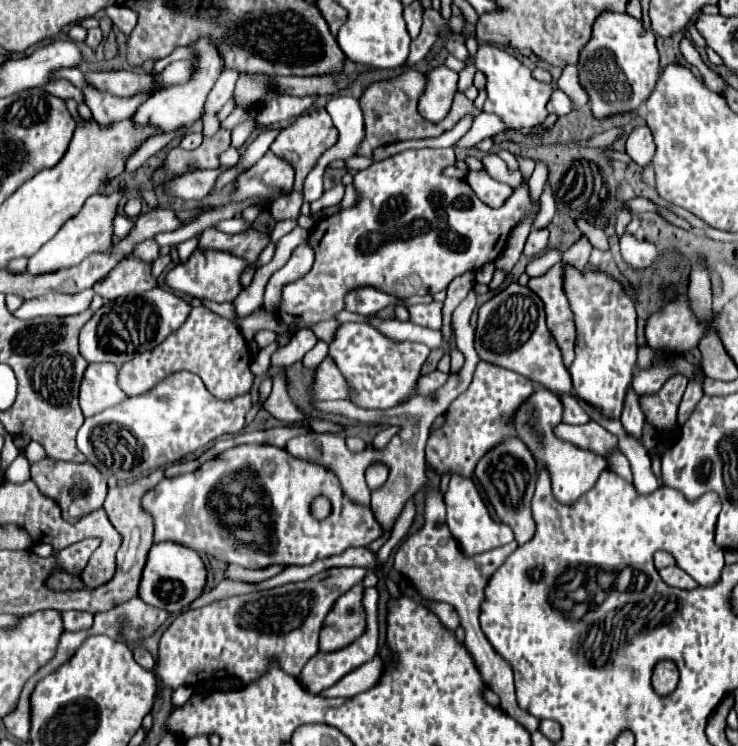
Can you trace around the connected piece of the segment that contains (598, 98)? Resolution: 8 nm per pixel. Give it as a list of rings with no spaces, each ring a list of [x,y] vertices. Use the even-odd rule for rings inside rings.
[[[602,13],[594,23],[590,43],[580,53],[578,69],[580,83],[590,95],[594,117],[604,119],[612,113],[638,109],[650,97],[660,77],[654,33],[628,13]]]

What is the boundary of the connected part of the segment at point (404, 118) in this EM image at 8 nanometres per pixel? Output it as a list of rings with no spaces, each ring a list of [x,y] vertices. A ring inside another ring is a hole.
[[[408,71],[392,81],[380,81],[380,83],[374,83],[370,85],[364,95],[360,97],[360,107],[362,107],[362,113],[364,113],[364,123],[366,123],[366,139],[362,141],[362,147],[360,147],[360,155],[366,155],[366,157],[372,157],[372,151],[380,145],[390,145],[394,141],[404,141],[404,139],[424,139],[424,137],[438,137],[446,131],[450,131],[464,115],[478,115],[480,109],[474,107],[474,103],[464,97],[464,93],[456,93],[454,97],[454,103],[452,103],[452,109],[450,113],[446,115],[444,121],[440,123],[430,123],[426,119],[422,119],[416,111],[416,103],[422,95],[422,89],[424,89],[424,75],[420,71]]]

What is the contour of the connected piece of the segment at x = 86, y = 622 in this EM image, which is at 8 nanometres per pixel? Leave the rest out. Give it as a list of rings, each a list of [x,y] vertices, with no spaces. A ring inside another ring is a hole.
[[[66,611],[62,613],[62,623],[64,623],[64,631],[82,631],[82,629],[90,629],[92,627],[92,613],[84,613],[84,611]]]

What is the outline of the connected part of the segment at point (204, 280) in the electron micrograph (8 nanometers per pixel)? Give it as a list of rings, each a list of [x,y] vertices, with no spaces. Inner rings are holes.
[[[196,249],[190,259],[184,265],[176,265],[168,275],[166,275],[166,285],[184,291],[192,297],[198,299],[210,299],[210,301],[232,301],[242,285],[240,285],[240,275],[248,263],[242,257],[234,257],[232,253],[226,251],[216,251],[216,249]]]

